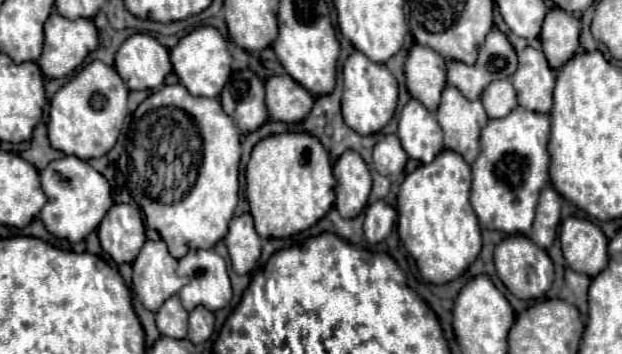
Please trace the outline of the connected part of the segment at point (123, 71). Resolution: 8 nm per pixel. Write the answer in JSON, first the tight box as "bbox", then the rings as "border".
{"bbox":[114,33,172,91],"border":[[[134,33],[122,43],[114,67],[132,91],[156,89],[172,71],[168,49],[146,33]]]}

